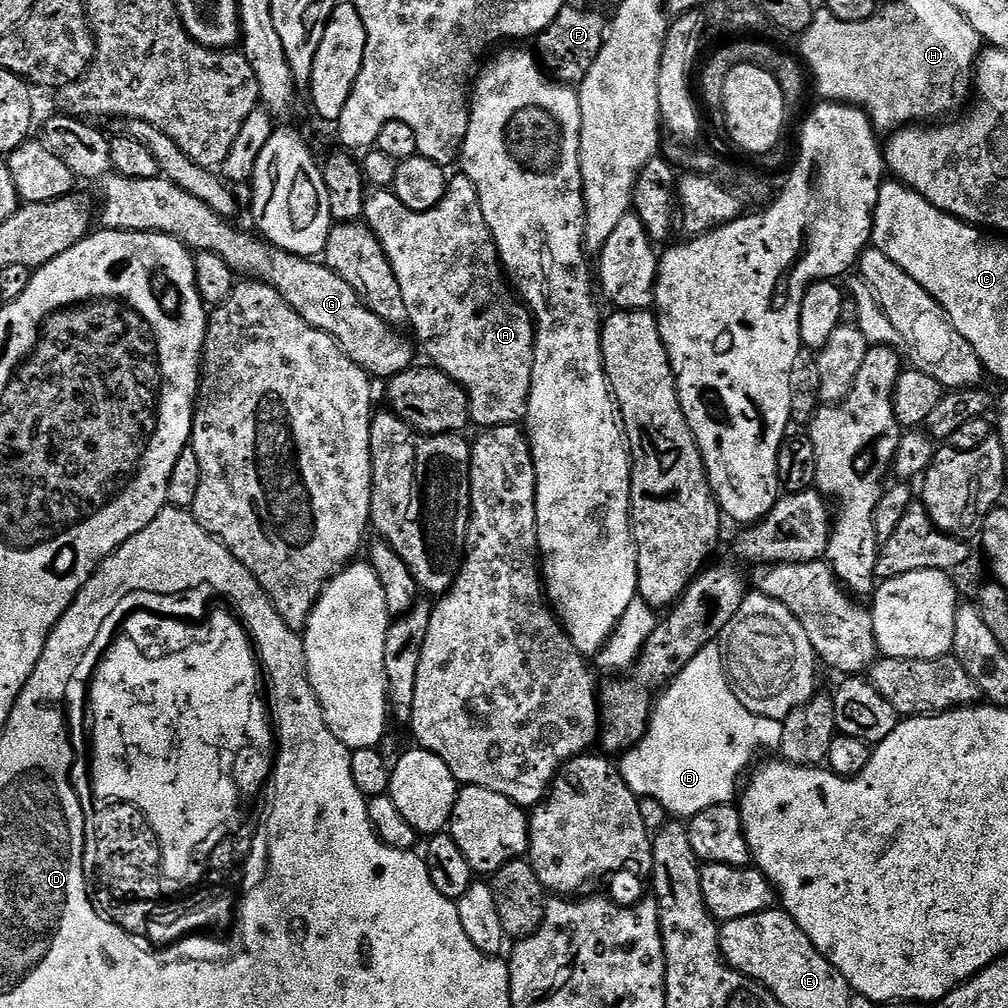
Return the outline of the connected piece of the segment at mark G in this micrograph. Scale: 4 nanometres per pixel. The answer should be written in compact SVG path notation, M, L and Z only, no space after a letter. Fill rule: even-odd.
M109 174L99 181L98 188L100 188L98 220L99 223L100 220L104 223L101 225L105 229L114 232L161 232L167 236L173 236L175 240L181 240L189 250L216 252L222 258L226 258L228 265L236 271L237 277L258 280L260 283L269 284L274 290L278 290L278 294L282 294L285 302L302 319L310 322L310 326L334 337L340 343L342 351L362 371L377 381L380 379L381 382L387 382L394 374L413 367L412 344L400 333L403 331L397 330L382 318L378 318L378 314L374 314L365 306L360 295L354 290L354 286L350 286L350 282L346 282L337 272L330 270L327 264L317 262L307 256L295 256L286 250L276 248L251 231L248 233L243 232L240 228L235 228L231 219L219 216L214 210L210 210L210 206L206 206L206 202L194 198L194 194L186 194L186 190L182 190L174 182L164 179L163 175L154 178L126 178Z

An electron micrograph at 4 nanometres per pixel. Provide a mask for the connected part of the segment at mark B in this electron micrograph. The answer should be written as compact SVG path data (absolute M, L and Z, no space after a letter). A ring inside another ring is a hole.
M716 642L707 644L663 689L662 695L664 697L655 701L648 717L644 737L635 748L629 748L619 757L618 767L626 786L630 786L637 798L654 798L660 802L672 818L691 818L710 806L733 803L742 784L740 775L753 767L752 759L759 754L760 748L779 749L783 723L762 718L738 702L724 666L724 653Z

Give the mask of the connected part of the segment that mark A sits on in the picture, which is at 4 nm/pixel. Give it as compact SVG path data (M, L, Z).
M453 175L442 202L425 212L402 206L391 190L376 190L364 201L363 219L378 238L394 270L394 278L398 278L398 286L402 286L408 324L424 343L432 359L429 361L468 391L471 423L480 424L481 429L520 424L528 415L536 326L532 313L521 303L506 279L494 234L490 234L490 226L486 226L486 218L482 218L474 182L470 182L466 175Z

